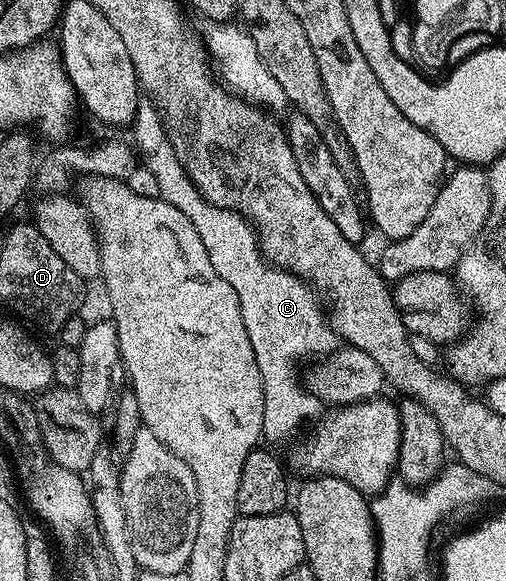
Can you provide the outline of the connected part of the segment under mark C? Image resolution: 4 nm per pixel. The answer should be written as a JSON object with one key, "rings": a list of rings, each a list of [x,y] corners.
{"rings":[[[138,107],[131,131],[134,140],[132,143],[144,167],[155,174],[155,182],[159,184],[161,191],[160,199],[175,206],[175,210],[183,210],[183,214],[187,214],[191,226],[199,230],[203,246],[207,246],[207,258],[211,258],[215,274],[219,274],[223,282],[229,283],[231,290],[235,290],[239,298],[243,326],[247,326],[247,338],[251,338],[251,350],[255,350],[255,362],[263,378],[265,401],[262,437],[266,441],[291,439],[308,420],[316,421],[322,415],[323,407],[322,401],[309,391],[302,377],[301,380],[297,377],[297,363],[308,356],[324,357],[335,348],[335,333],[318,297],[293,272],[270,265],[261,254],[253,225],[244,216],[209,204],[201,197],[179,162],[173,144],[169,141],[169,133],[165,130],[165,123],[156,108]]]}

